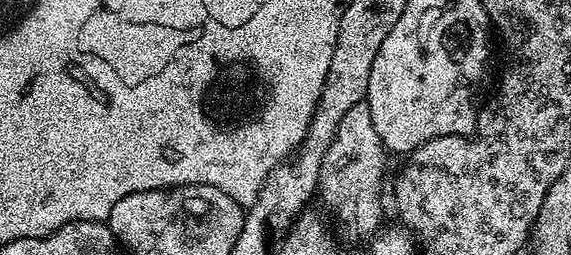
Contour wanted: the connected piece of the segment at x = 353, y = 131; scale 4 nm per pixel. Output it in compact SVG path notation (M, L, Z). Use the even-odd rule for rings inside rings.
M364 101L342 117L337 135L329 151L325 151L317 190L318 200L323 200L324 207L339 217L340 223L355 237L371 239L384 224L383 201L379 198L383 189L383 156L385 150L377 135L377 127L373 127L373 115Z

